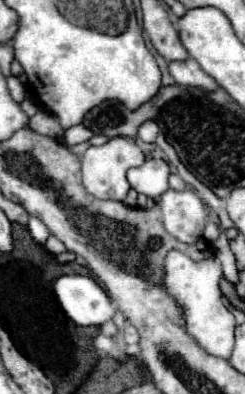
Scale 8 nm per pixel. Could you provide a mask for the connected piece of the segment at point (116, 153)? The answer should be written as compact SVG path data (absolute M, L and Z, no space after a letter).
M116 136L116 138L110 138L106 144L102 146L90 146L84 156L82 156L82 184L84 188L100 198L100 200L124 200L128 190L130 190L130 184L126 180L126 172L130 168L136 168L136 166L142 166L146 160L144 152L128 138L122 138L122 136Z

